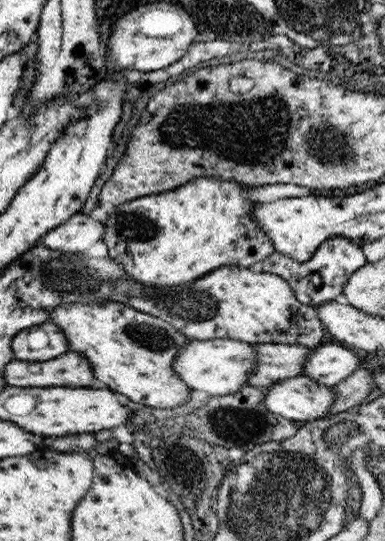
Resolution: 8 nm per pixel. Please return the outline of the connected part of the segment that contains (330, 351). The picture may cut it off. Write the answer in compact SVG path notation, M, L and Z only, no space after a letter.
M339 342L321 344L307 355L302 374L319 385L334 388L359 368L360 360Z

